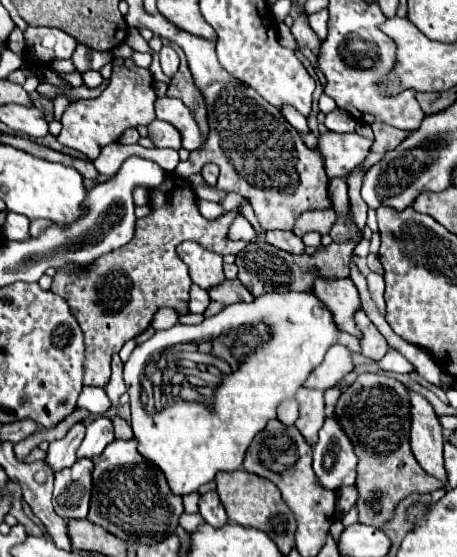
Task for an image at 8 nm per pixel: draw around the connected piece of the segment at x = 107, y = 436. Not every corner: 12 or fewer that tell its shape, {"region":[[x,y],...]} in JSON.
{"region":[[110,418],[86,426],[78,458],[94,458],[114,440]]}

